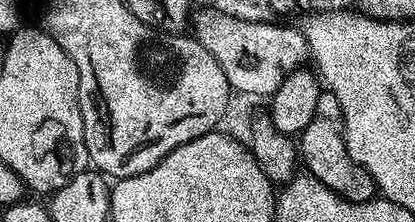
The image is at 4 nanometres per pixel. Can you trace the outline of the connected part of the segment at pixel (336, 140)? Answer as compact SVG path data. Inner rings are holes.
M321 91L318 106L314 109L314 118L310 118L306 130L298 133L298 156L303 167L304 164L308 167L305 168L307 175L318 178L322 186L334 190L334 194L344 200L366 202L377 195L374 178L370 178L370 174L366 174L366 170L358 166L358 162L354 162L354 158L350 158L346 150L342 106L338 106L338 98L333 92Z

